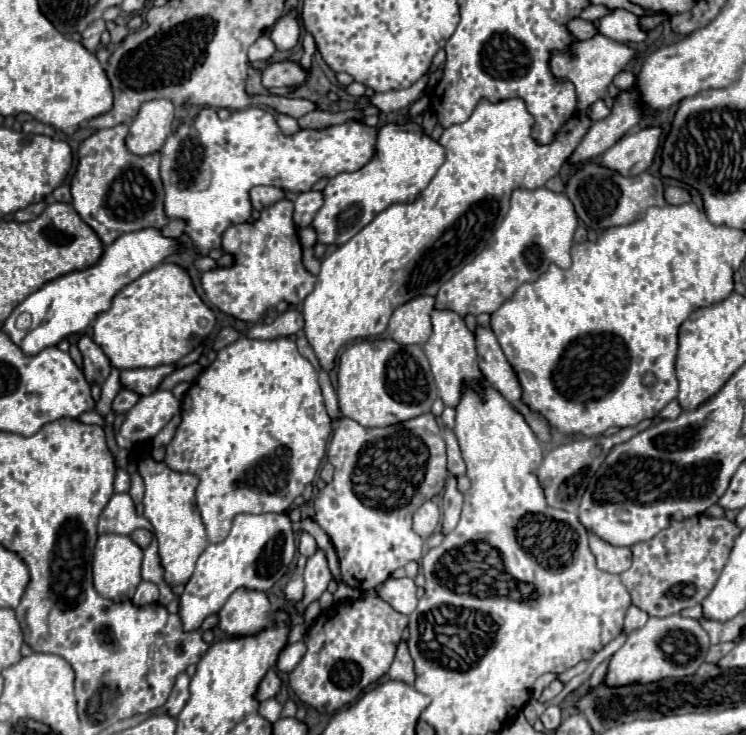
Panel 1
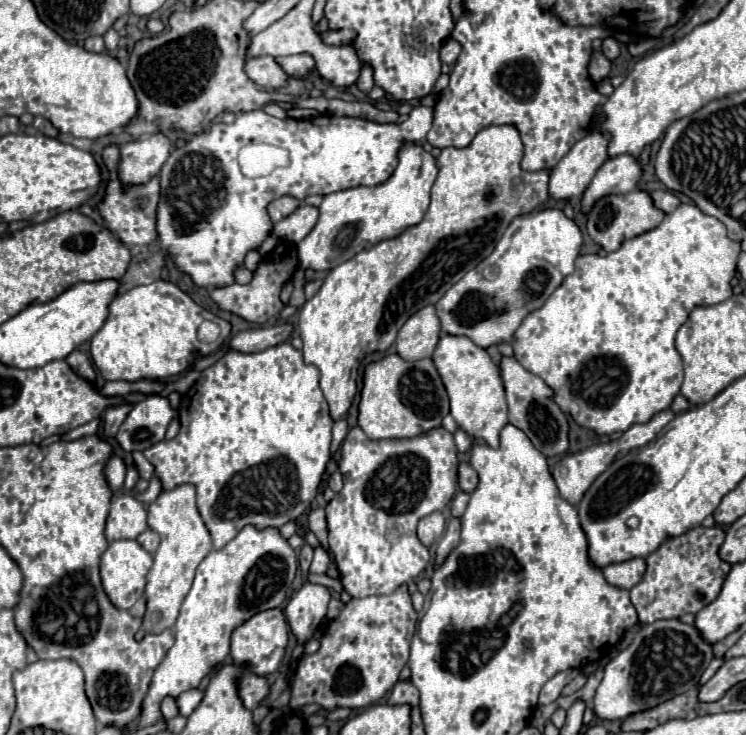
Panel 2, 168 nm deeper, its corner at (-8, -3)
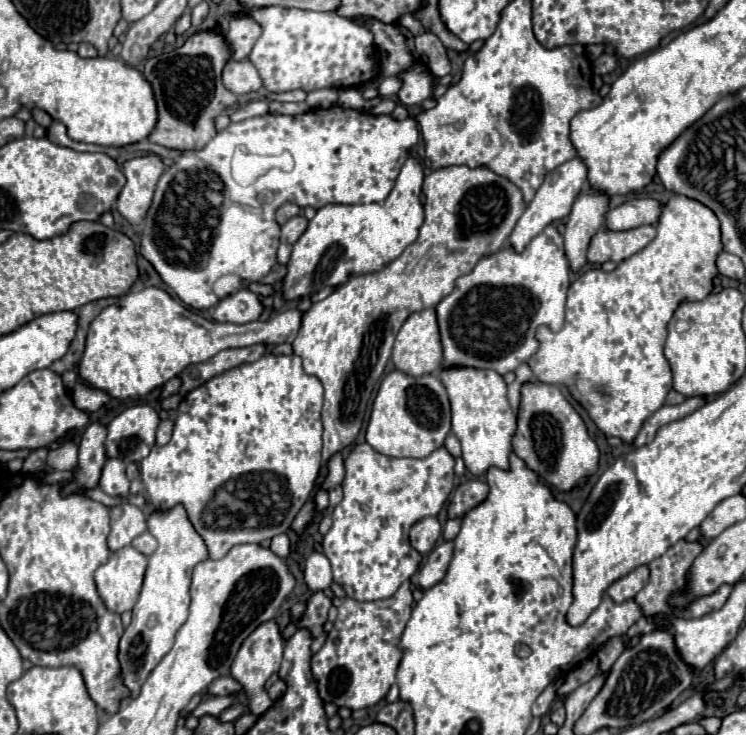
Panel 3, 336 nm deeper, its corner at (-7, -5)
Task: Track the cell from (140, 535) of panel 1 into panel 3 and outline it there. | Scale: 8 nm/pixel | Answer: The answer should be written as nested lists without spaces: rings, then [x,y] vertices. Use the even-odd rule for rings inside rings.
[[[145,531],[145,533],[141,533],[139,537],[135,537],[131,545],[133,545],[137,551],[141,551],[143,555],[151,555],[151,553],[155,551],[155,547],[157,547],[157,539],[155,539],[149,531]]]

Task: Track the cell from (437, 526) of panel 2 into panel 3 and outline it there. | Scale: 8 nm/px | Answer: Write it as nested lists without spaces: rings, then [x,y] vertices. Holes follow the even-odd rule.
[[[427,517],[427,519],[421,519],[419,523],[415,523],[415,527],[411,527],[409,535],[411,535],[411,545],[419,553],[425,555],[437,543],[437,539],[441,535],[441,525],[439,525],[437,517]]]

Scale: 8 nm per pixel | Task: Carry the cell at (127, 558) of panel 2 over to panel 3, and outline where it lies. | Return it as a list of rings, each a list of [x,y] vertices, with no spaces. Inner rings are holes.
[[[127,545],[119,551],[113,551],[109,561],[95,571],[95,585],[99,597],[109,611],[125,613],[133,609],[143,585],[145,569],[147,557],[135,551],[135,547]]]

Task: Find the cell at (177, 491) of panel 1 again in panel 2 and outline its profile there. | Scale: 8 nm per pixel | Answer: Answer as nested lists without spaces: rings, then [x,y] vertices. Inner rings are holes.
[[[180,485],[176,489],[162,491],[148,507],[148,527],[160,535],[160,547],[154,555],[154,565],[146,575],[146,611],[142,617],[142,627],[136,633],[136,641],[148,633],[162,633],[174,627],[180,605],[192,587],[196,565],[200,565],[200,561],[212,551],[212,539],[196,509],[194,493],[196,491],[192,485]]]

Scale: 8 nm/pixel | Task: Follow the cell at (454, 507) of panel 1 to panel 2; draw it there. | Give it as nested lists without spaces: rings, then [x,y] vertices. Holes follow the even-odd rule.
[[[452,519],[446,527],[446,533],[442,535],[442,539],[436,547],[436,565],[434,565],[434,569],[438,569],[446,561],[446,557],[458,545],[458,541],[460,541],[460,519]]]

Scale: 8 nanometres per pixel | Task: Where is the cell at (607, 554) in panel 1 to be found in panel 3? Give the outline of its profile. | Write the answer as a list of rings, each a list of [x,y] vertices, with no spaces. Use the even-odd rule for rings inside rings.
[[[641,565],[635,571],[627,573],[625,577],[617,579],[615,583],[611,583],[607,593],[611,595],[611,599],[615,603],[621,603],[621,601],[633,599],[645,587],[647,581],[649,581],[649,569],[647,569],[647,565]]]

